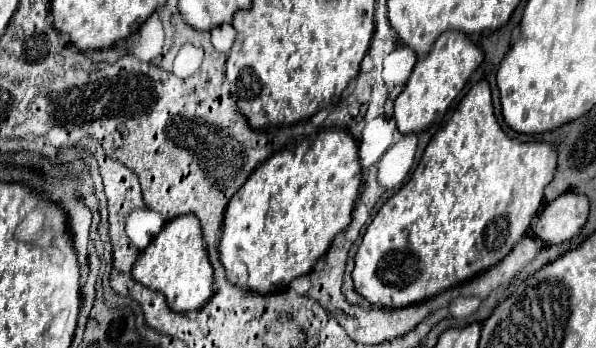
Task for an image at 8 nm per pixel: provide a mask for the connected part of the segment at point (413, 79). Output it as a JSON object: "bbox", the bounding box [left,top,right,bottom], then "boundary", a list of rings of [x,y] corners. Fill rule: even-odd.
{"bbox":[394,31,484,135],"boundary":[[[460,31],[442,33],[436,39],[432,51],[416,63],[408,83],[404,85],[402,93],[394,101],[394,121],[398,131],[404,135],[420,133],[436,119],[436,115],[438,117],[444,115],[452,105],[452,101],[462,91],[462,87],[466,85],[468,77],[478,69],[482,59],[484,59],[482,49],[474,45],[464,33]]]}

